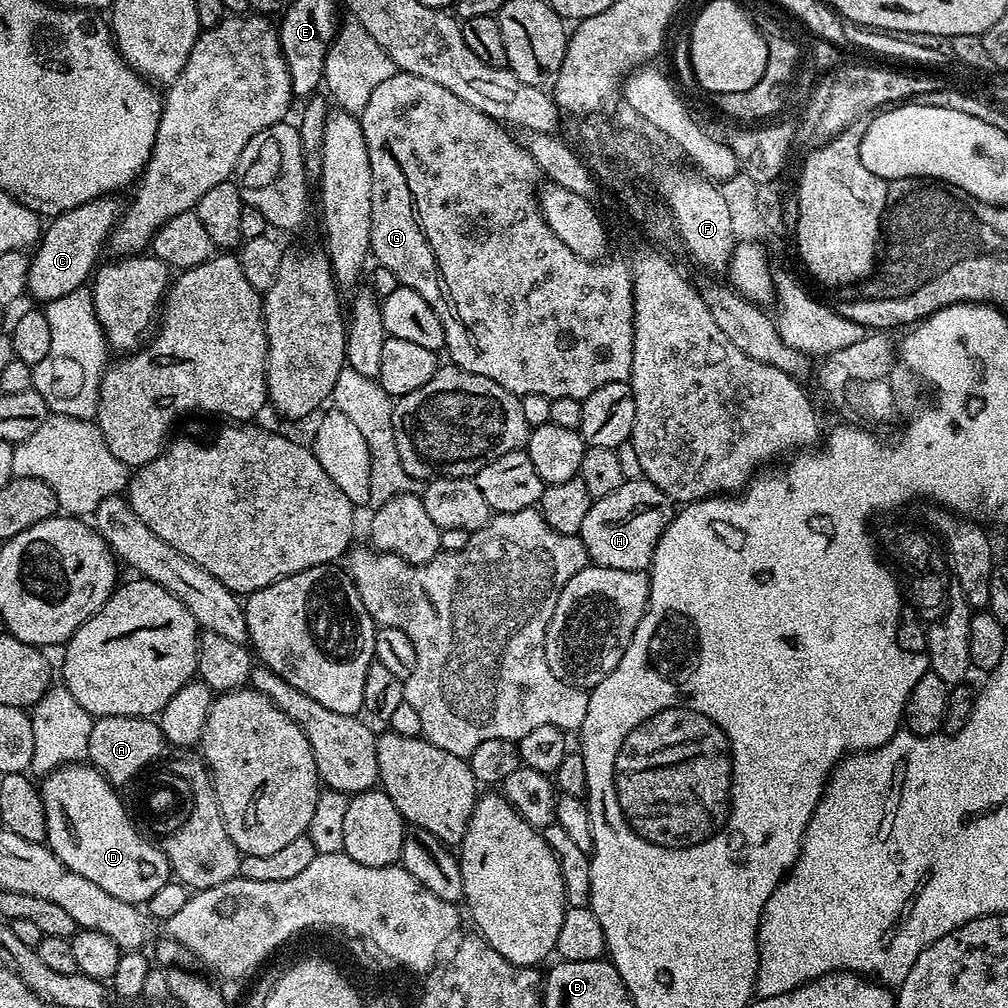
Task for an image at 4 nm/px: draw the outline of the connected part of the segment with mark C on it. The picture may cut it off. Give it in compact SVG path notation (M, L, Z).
M115 195L99 196L74 210L66 210L60 216L47 221L42 235L26 264L28 292L36 300L59 301L64 296L79 293L89 283L98 261L100 250L108 243L108 236L122 215L122 204Z

